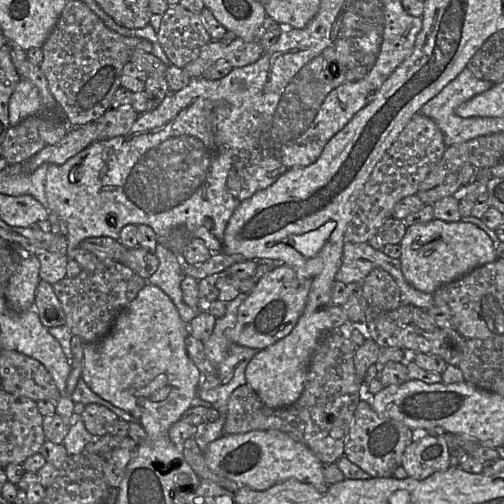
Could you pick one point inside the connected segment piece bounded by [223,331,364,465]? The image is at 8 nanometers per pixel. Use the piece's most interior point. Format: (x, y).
(321, 418)

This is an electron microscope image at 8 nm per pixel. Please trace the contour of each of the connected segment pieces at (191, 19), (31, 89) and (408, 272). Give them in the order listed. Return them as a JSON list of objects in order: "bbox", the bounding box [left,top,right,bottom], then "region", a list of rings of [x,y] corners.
[{"bbox":[157,4,212,68],"region":[[[180,4],[169,6],[163,14],[157,38],[170,62],[179,68],[184,68],[195,60],[201,49],[212,40],[203,25],[200,13],[193,13]]]},{"bbox":[9,78,40,126],"region":[[[21,78],[9,100],[10,126],[15,126],[25,118],[39,115],[40,109],[38,89],[28,79]]]},{"bbox":[400,218,498,294],"region":[[[434,218],[426,223],[410,225],[400,246],[400,261],[405,279],[415,289],[430,294],[441,285],[452,282],[498,258],[490,236],[477,225],[460,220],[446,222]]]}]

